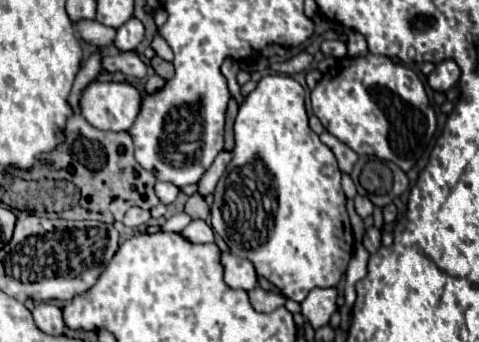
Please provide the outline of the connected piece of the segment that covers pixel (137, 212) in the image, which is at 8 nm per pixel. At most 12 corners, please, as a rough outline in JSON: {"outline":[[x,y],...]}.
{"outline":[[131,207],[123,223],[127,227],[145,225],[151,217],[141,207]]}

